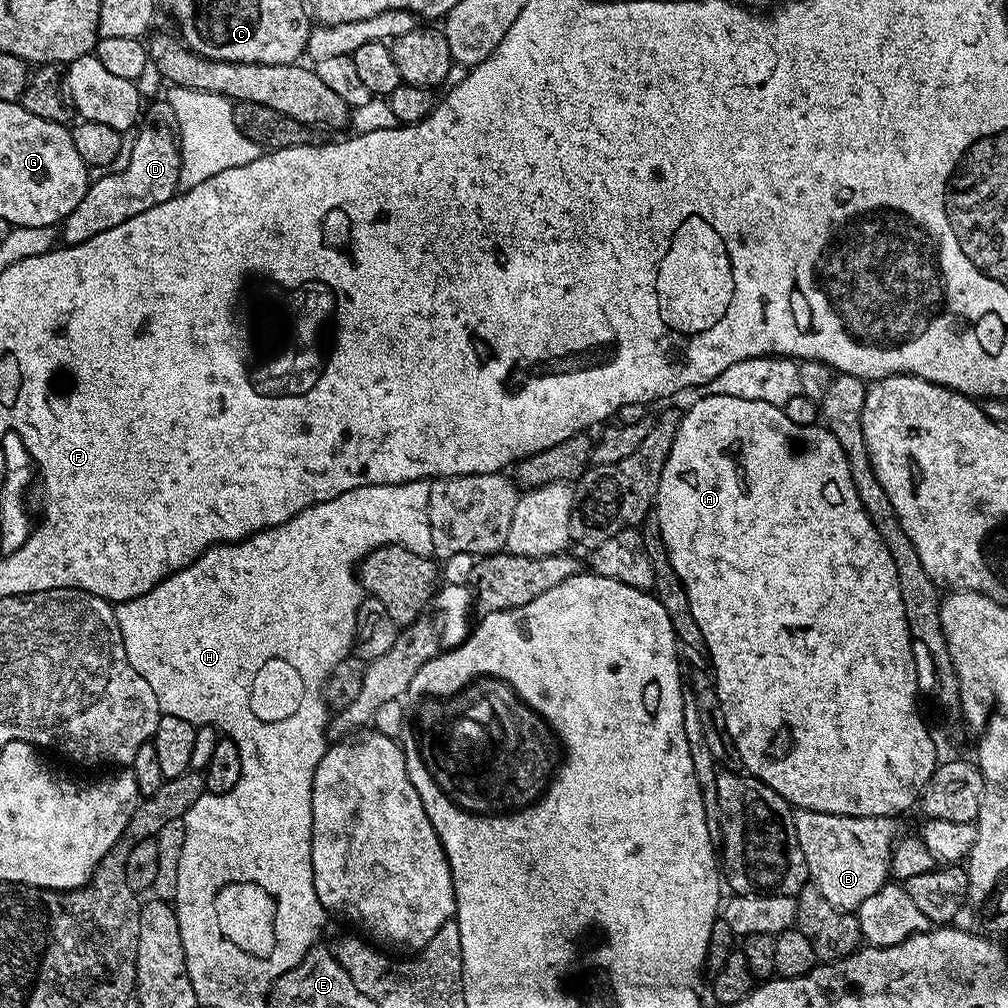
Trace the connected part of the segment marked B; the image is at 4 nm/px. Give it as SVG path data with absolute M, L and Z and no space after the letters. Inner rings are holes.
M808 808L795 813L794 830L798 834L798 846L802 846L802 858L806 858L811 883L816 885L830 906L855 913L870 894L878 894L882 885L889 883L891 854L898 839L896 822L896 816L835 816L829 812L811 812Z

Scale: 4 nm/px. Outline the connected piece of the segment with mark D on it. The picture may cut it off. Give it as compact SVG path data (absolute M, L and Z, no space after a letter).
M160 98L149 108L147 105L143 109L142 120L148 125L135 133L136 141L132 144L128 165L121 172L109 171L104 174L109 176L101 180L93 179L82 202L78 202L78 206L74 206L74 210L70 210L62 222L62 240L65 245L84 244L90 238L114 226L122 226L122 222L177 195L180 188L180 138L177 129L173 127L176 122L174 106L170 106L167 98Z

